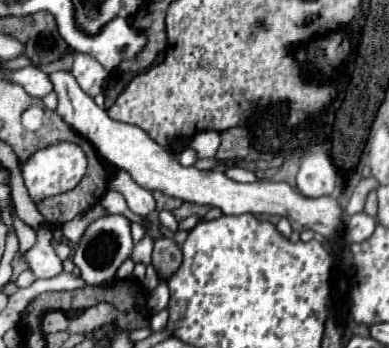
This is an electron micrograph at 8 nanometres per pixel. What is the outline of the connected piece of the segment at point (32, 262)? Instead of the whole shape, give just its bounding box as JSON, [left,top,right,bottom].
[26,229,64,279]

